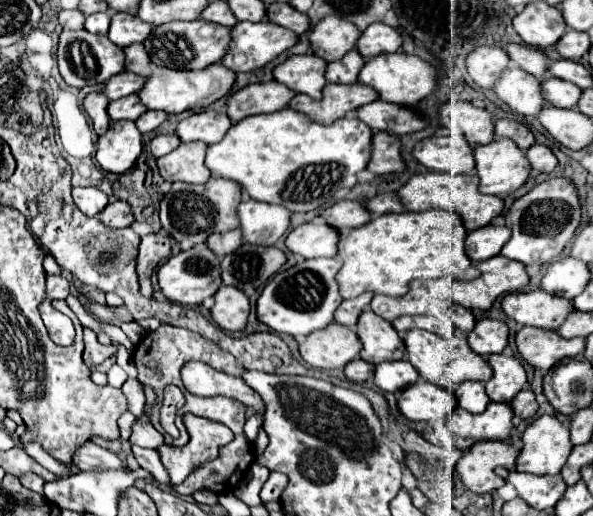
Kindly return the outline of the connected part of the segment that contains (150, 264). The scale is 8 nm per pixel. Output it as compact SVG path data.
M158 233L142 237L140 253L138 253L138 277L140 277L140 291L144 297L152 297L152 273L156 267L170 257L170 241Z

